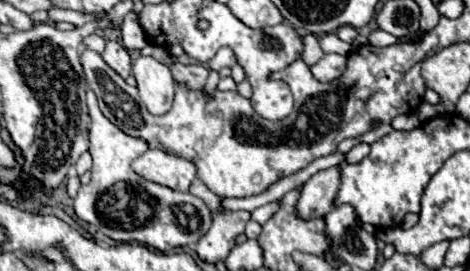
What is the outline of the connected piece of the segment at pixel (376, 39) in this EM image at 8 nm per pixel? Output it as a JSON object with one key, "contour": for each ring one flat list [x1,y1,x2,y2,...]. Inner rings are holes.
{"contour":[[375,30,375,32,371,32,369,34,369,42,373,44,373,46,391,46,391,44,401,44,401,40,397,40,395,36,391,36,391,34,387,34,387,32,383,32,383,30]]}

